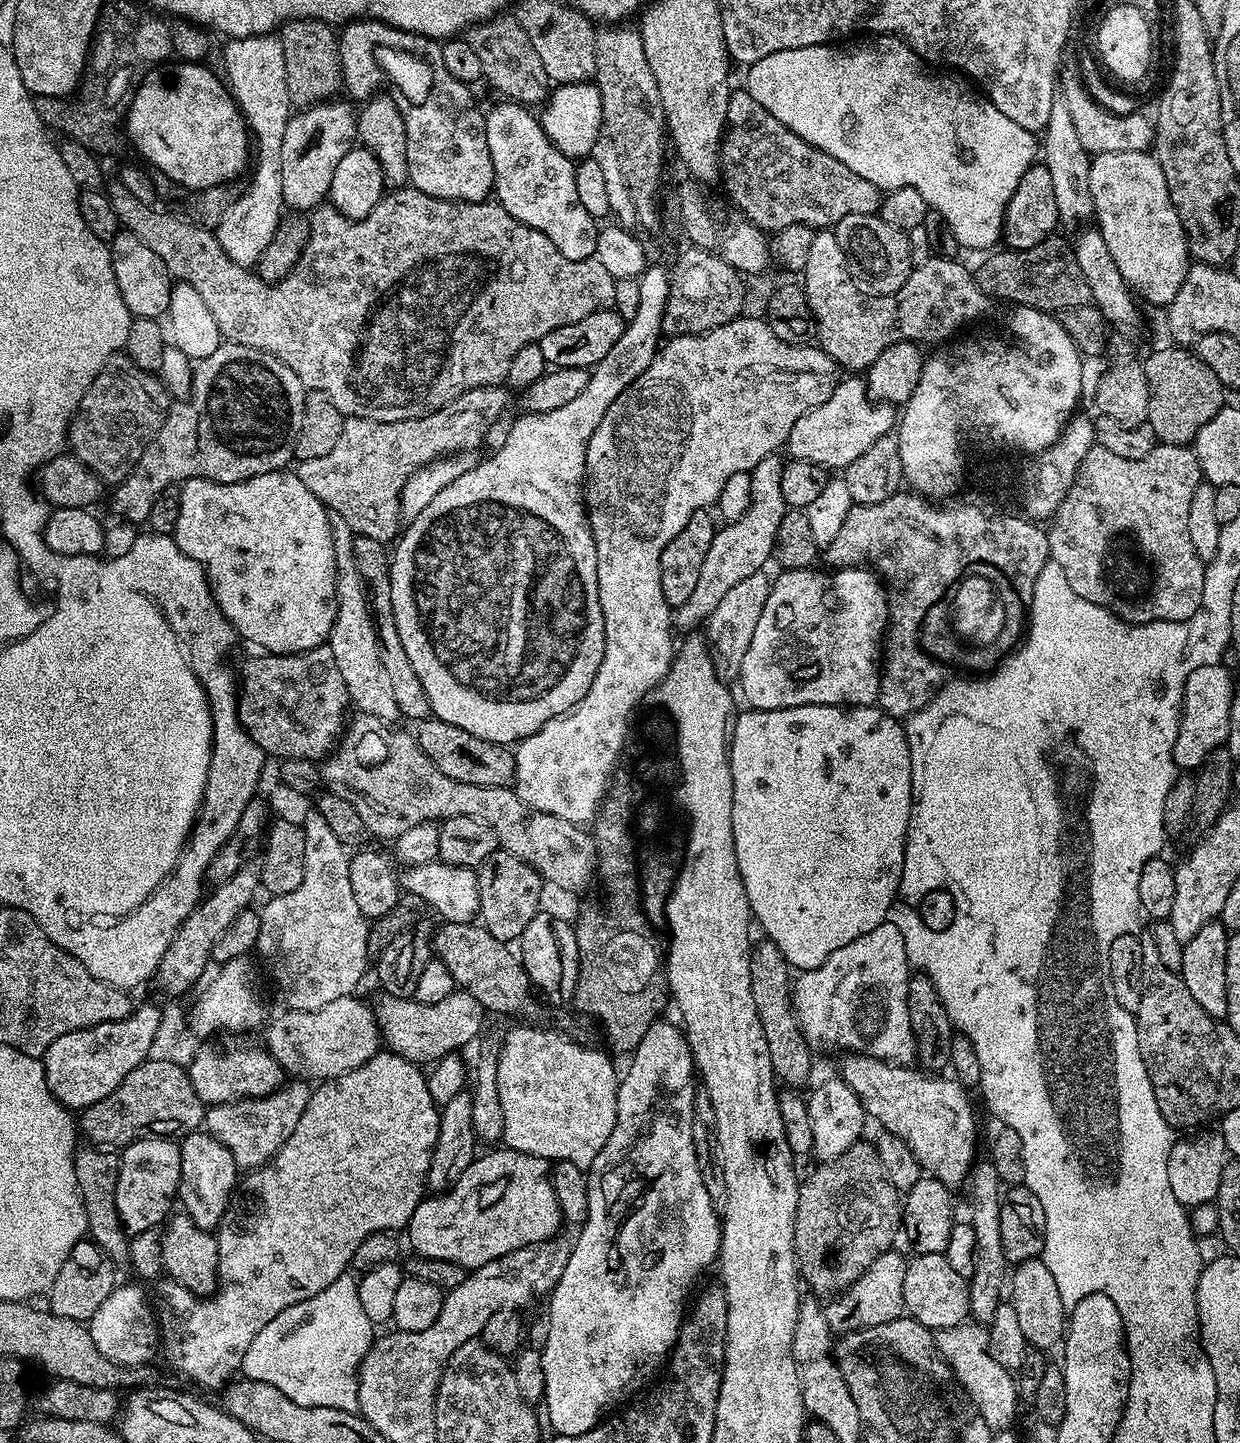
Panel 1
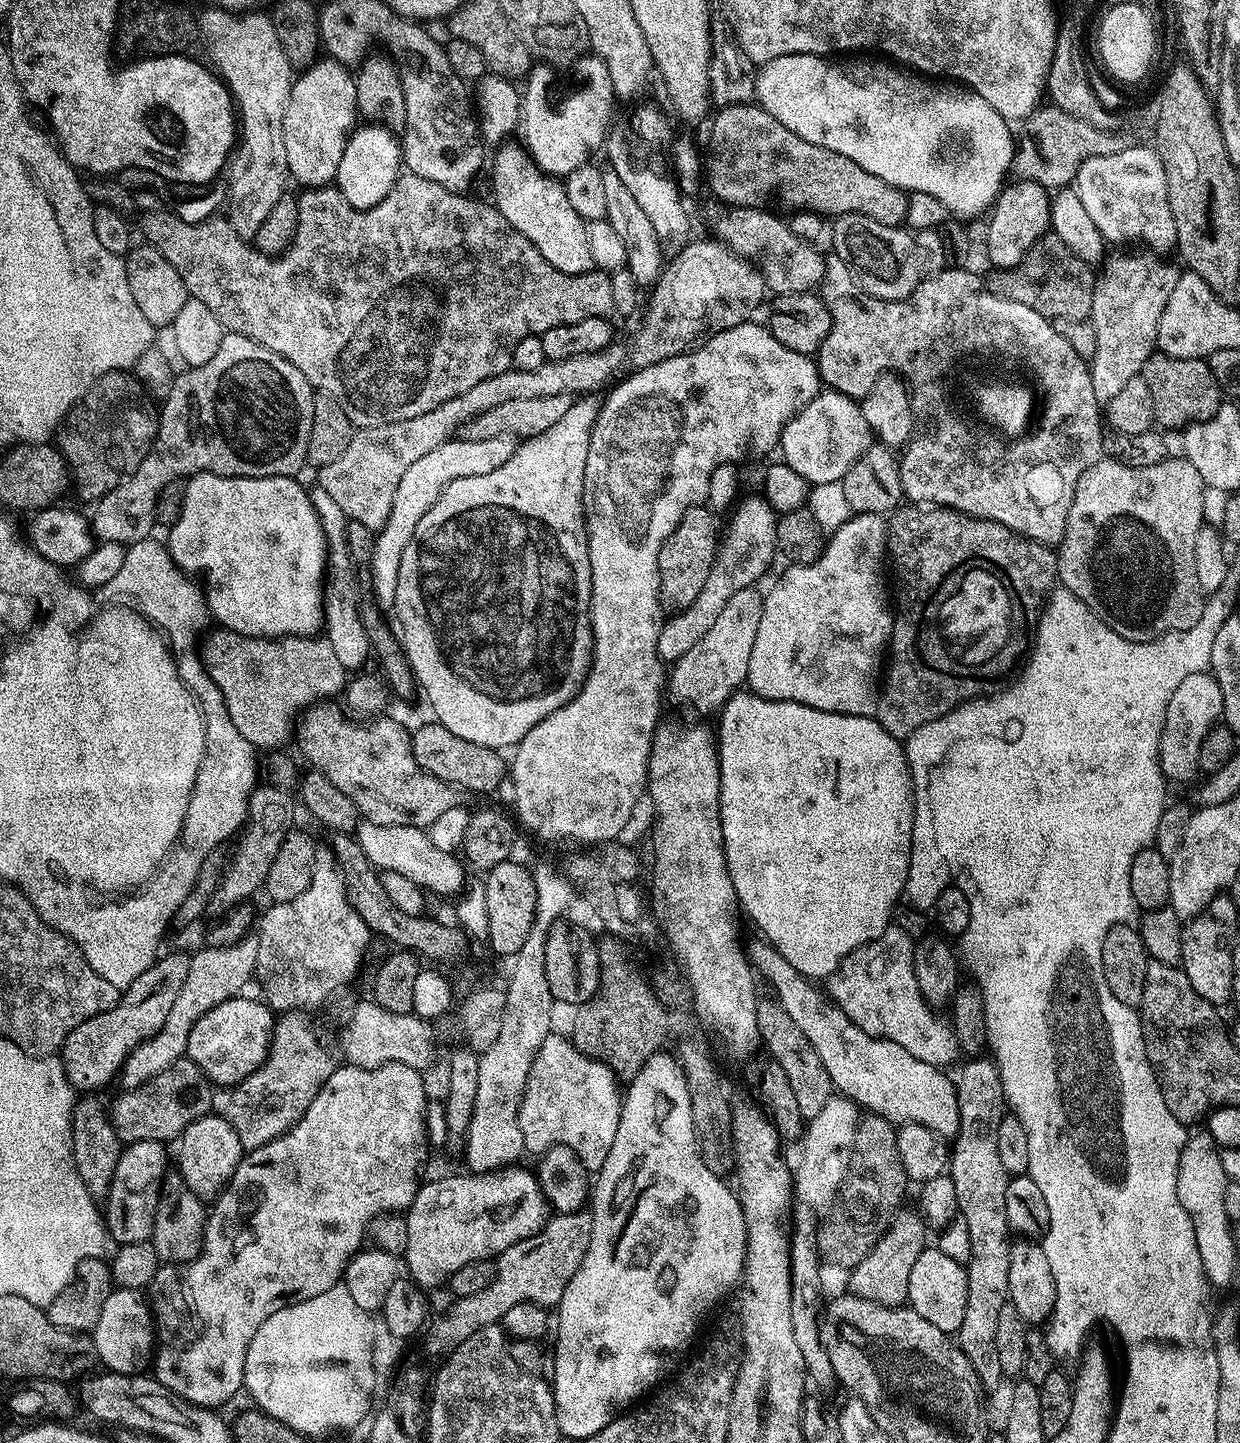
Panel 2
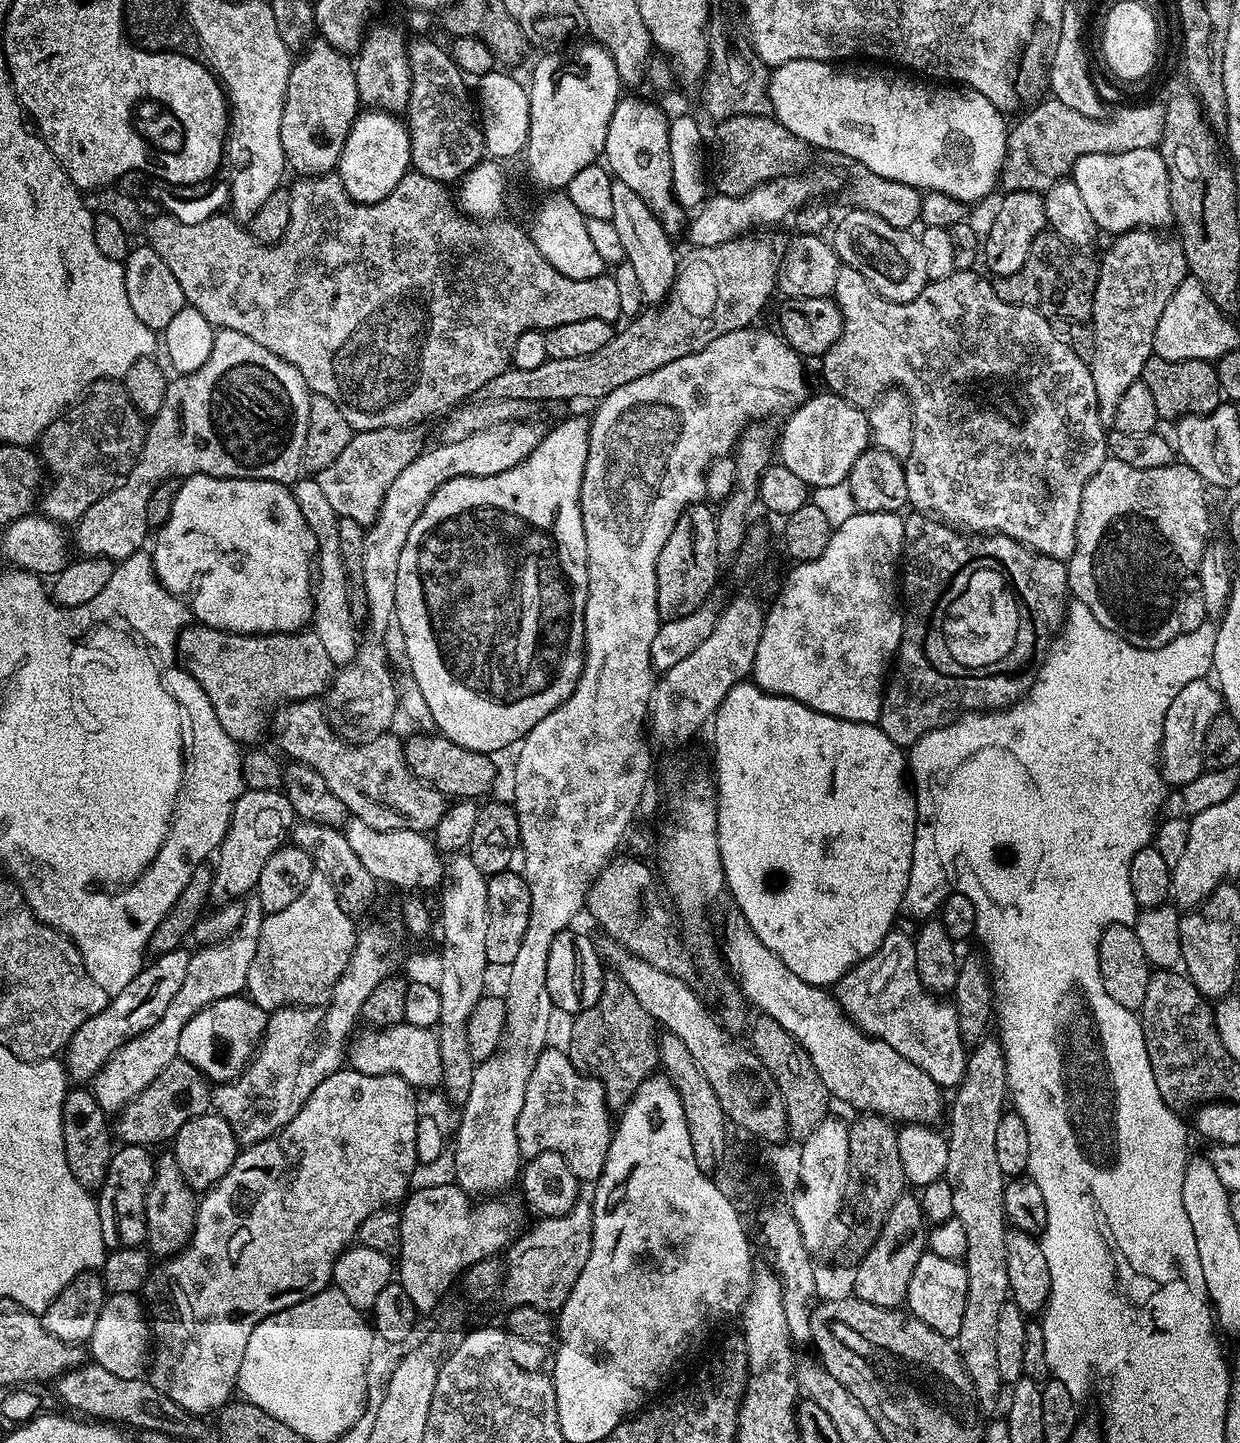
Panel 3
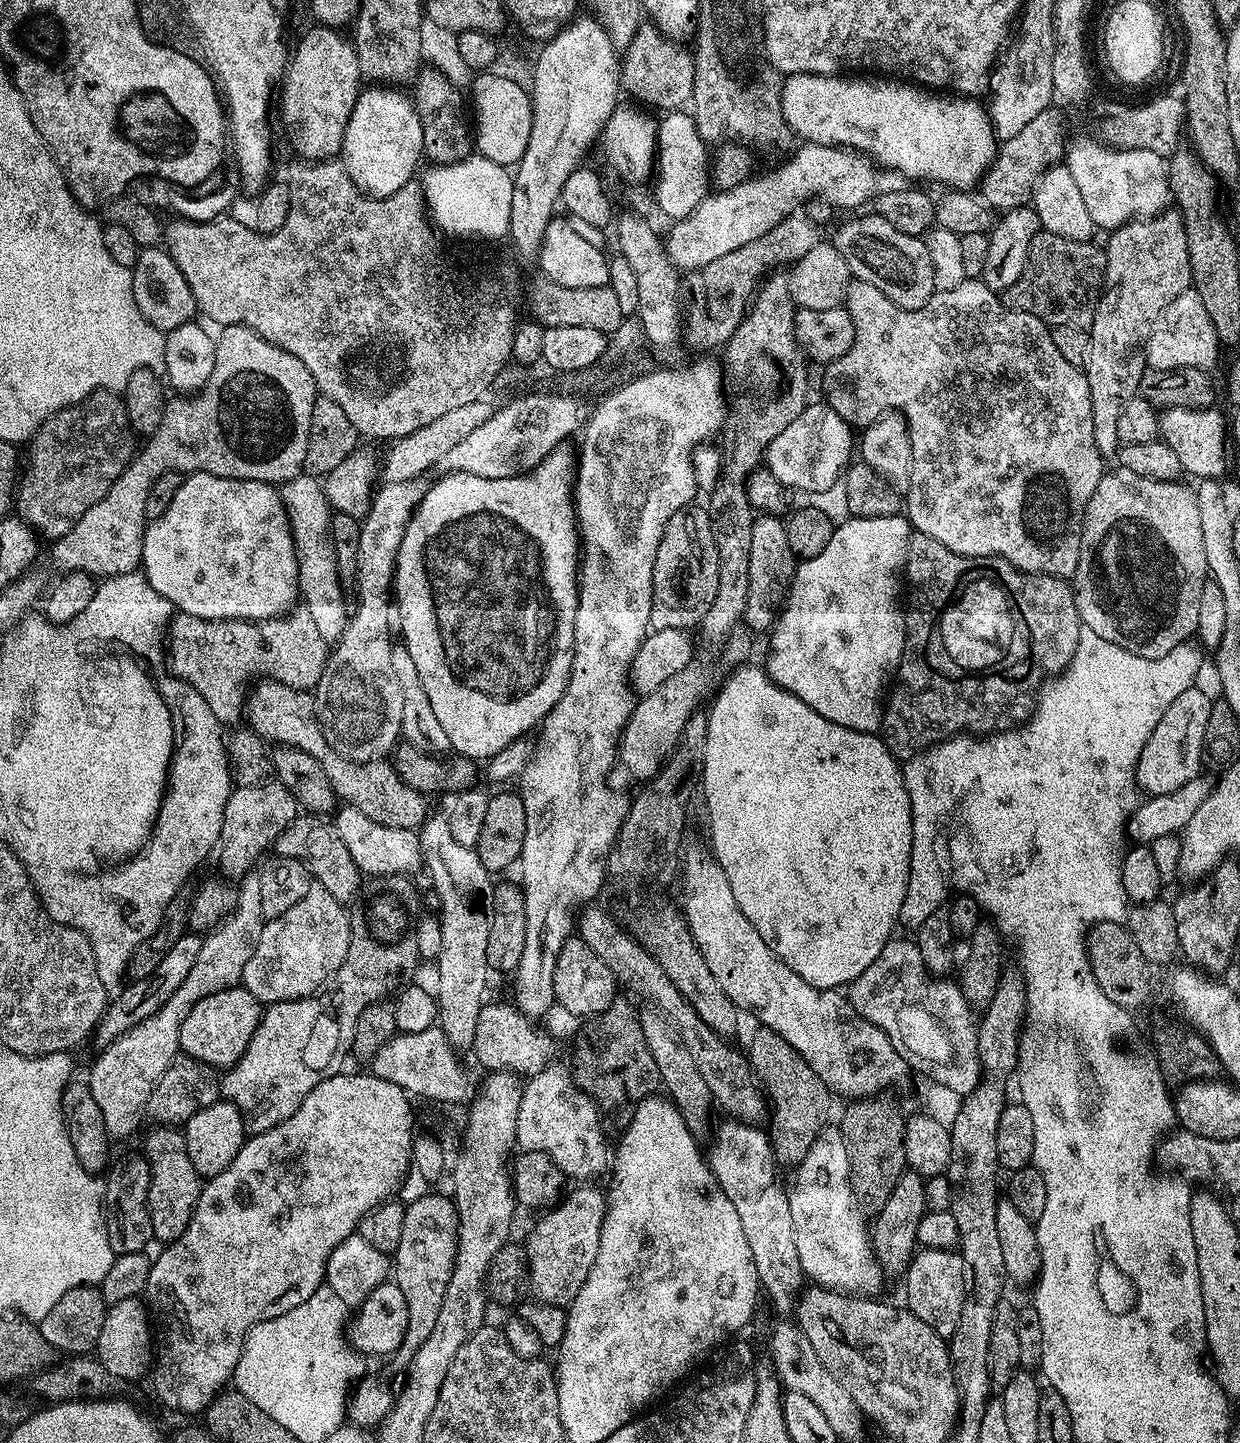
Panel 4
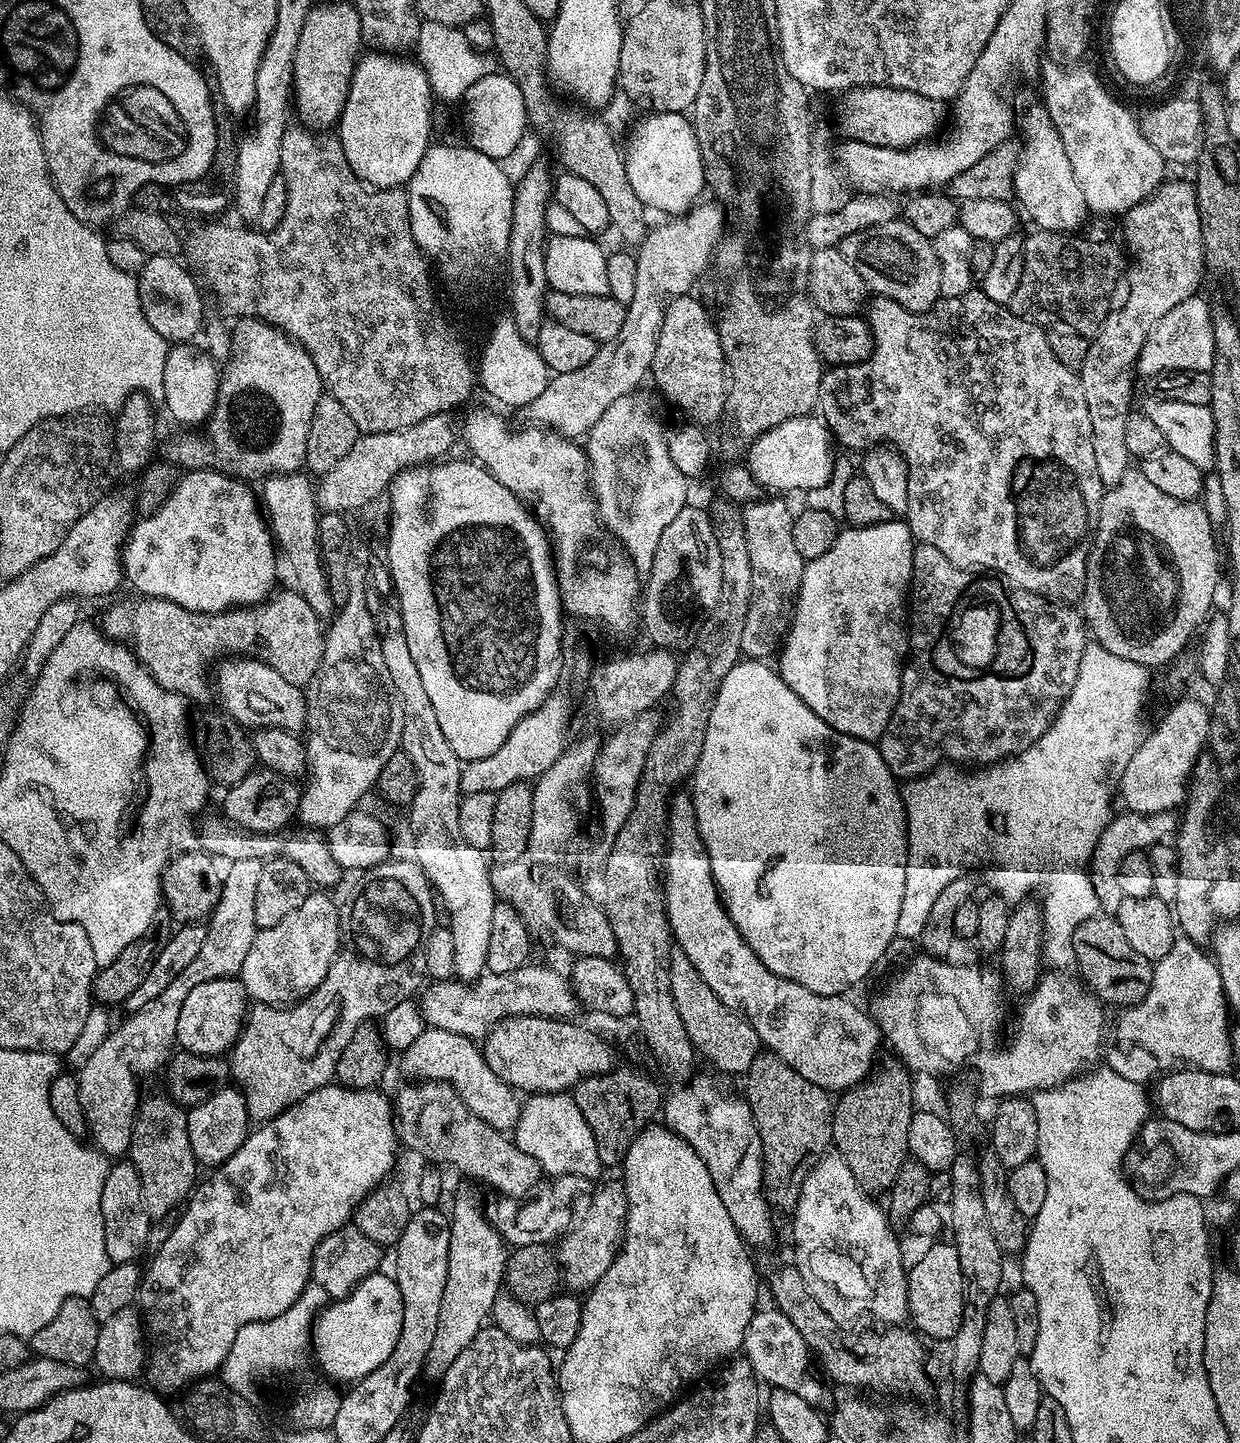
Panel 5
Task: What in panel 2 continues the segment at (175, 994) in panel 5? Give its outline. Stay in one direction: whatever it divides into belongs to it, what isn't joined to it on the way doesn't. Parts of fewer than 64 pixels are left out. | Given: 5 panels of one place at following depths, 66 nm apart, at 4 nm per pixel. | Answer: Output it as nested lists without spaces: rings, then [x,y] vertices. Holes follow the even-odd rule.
[[[255,935],[245,936],[230,948],[201,948],[201,952],[190,959],[186,982],[182,982],[182,990],[178,990],[178,998],[174,998],[174,1006],[170,1010],[170,1018],[166,1018],[166,1026],[162,1026],[156,1036],[151,1036],[146,1043],[140,1045],[125,1062],[118,1077],[125,1089],[137,1088],[152,1076],[177,1063],[188,1051],[188,1035],[190,1030],[194,1030],[194,1022],[198,1022],[198,1018],[202,1018],[202,1014],[206,1014],[214,1006],[241,995],[248,980],[250,984],[253,979],[258,958]]]

